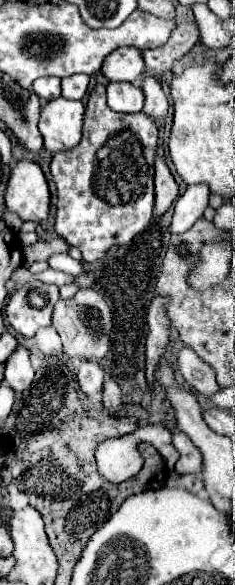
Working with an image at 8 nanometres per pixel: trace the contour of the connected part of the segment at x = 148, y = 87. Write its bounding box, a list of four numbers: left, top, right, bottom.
[143,73,169,121]

